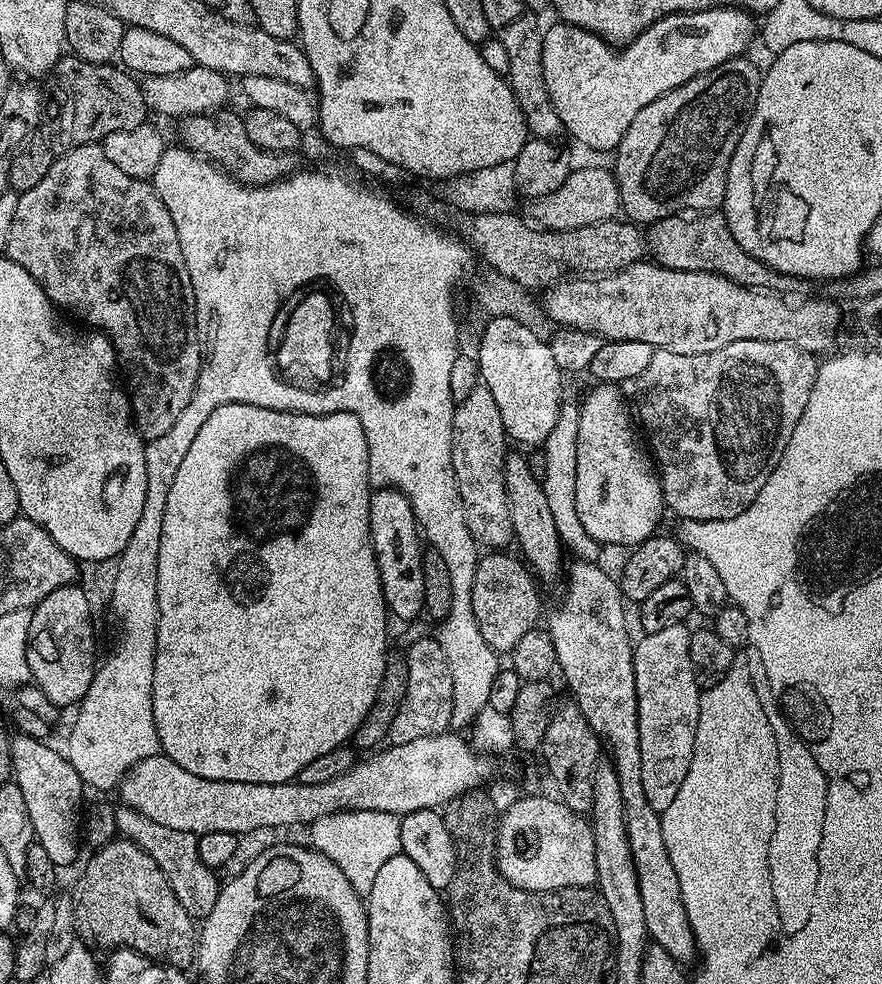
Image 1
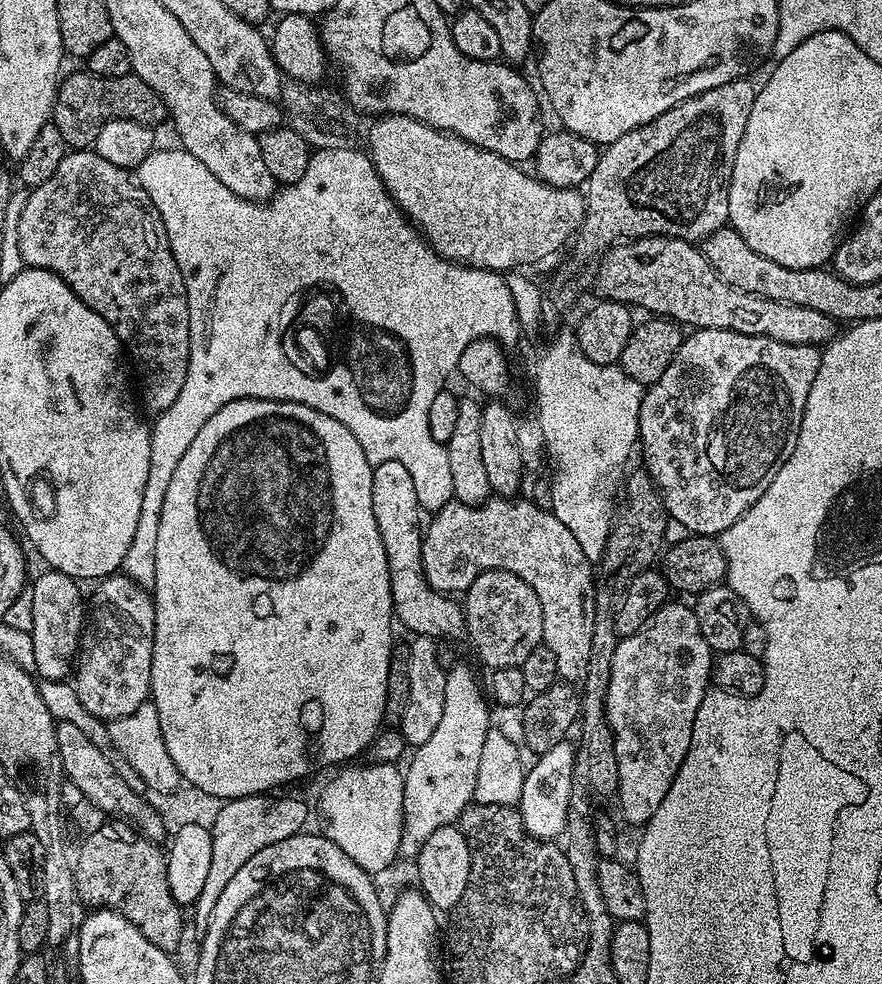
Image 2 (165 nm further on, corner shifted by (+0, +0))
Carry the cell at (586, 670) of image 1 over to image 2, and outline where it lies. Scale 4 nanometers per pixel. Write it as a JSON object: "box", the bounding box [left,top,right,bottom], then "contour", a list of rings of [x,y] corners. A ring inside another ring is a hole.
{"box":[422,495,598,682],"contour":[[[493,495],[482,504],[453,502],[442,506],[429,519],[432,520],[429,524],[427,521],[422,532],[424,577],[436,592],[463,594],[480,572],[486,572],[490,568],[513,572],[532,587],[534,594],[538,594],[538,602],[542,602],[542,644],[550,650],[550,654],[554,654],[557,677],[564,682],[583,682],[590,663],[594,624],[598,617],[598,611],[592,606],[592,594],[596,590],[594,565],[578,546],[578,540],[571,530],[551,510],[547,507],[539,508],[532,500],[520,499]]]}

